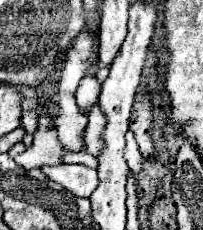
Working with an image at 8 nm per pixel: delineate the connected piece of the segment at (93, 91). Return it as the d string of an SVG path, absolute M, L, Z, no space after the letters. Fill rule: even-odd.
M89 70L89 76L85 76L77 88L77 106L81 112L89 114L91 108L95 106L97 98L101 94L101 82L99 78L93 74L93 70Z

